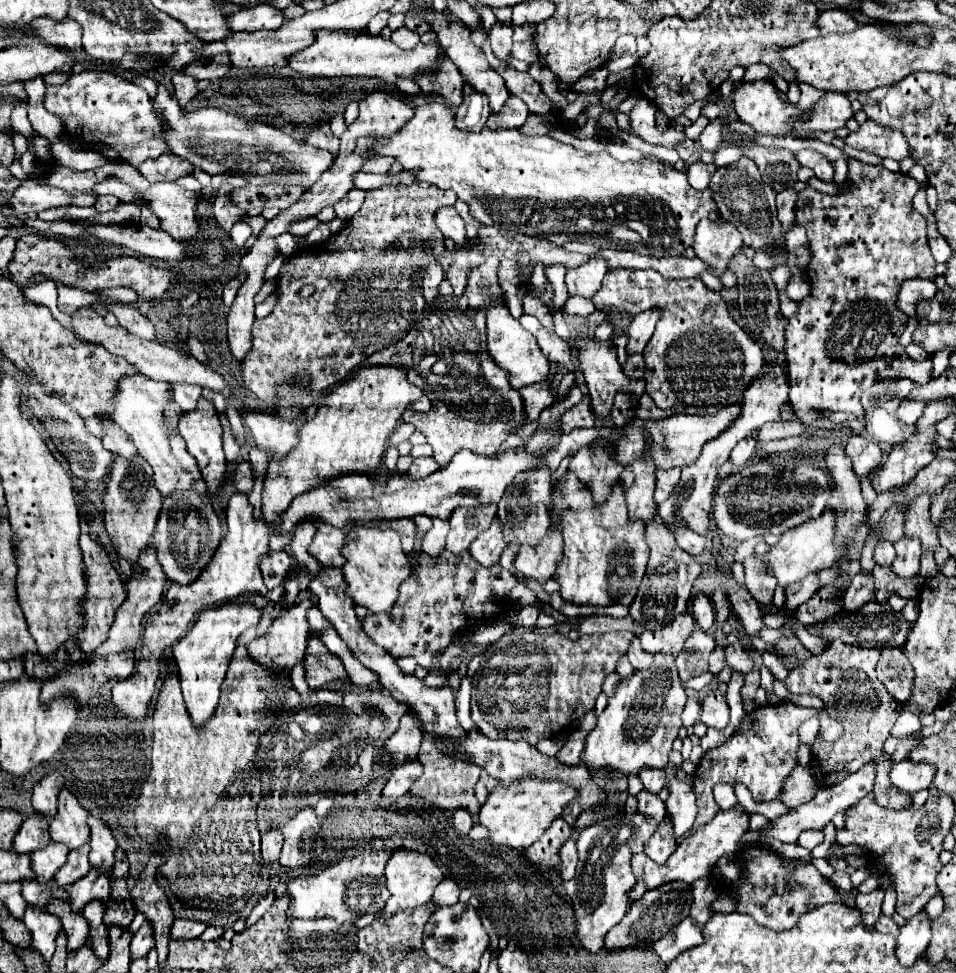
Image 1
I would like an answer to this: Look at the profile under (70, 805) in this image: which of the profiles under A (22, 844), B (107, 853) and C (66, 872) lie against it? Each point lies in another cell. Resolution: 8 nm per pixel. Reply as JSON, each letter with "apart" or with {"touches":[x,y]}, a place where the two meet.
{"A":{"touches":[48,831]},"B":{"touches":[89,830]},"C":{"touches":[79,846]}}

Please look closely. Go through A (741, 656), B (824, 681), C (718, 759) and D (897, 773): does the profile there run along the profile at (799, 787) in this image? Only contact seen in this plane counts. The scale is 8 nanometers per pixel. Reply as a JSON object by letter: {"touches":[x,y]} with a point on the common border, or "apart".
{"A":"apart","B":{"touches":[813,777]},"C":{"touches":[785,779]},"D":"apart"}

